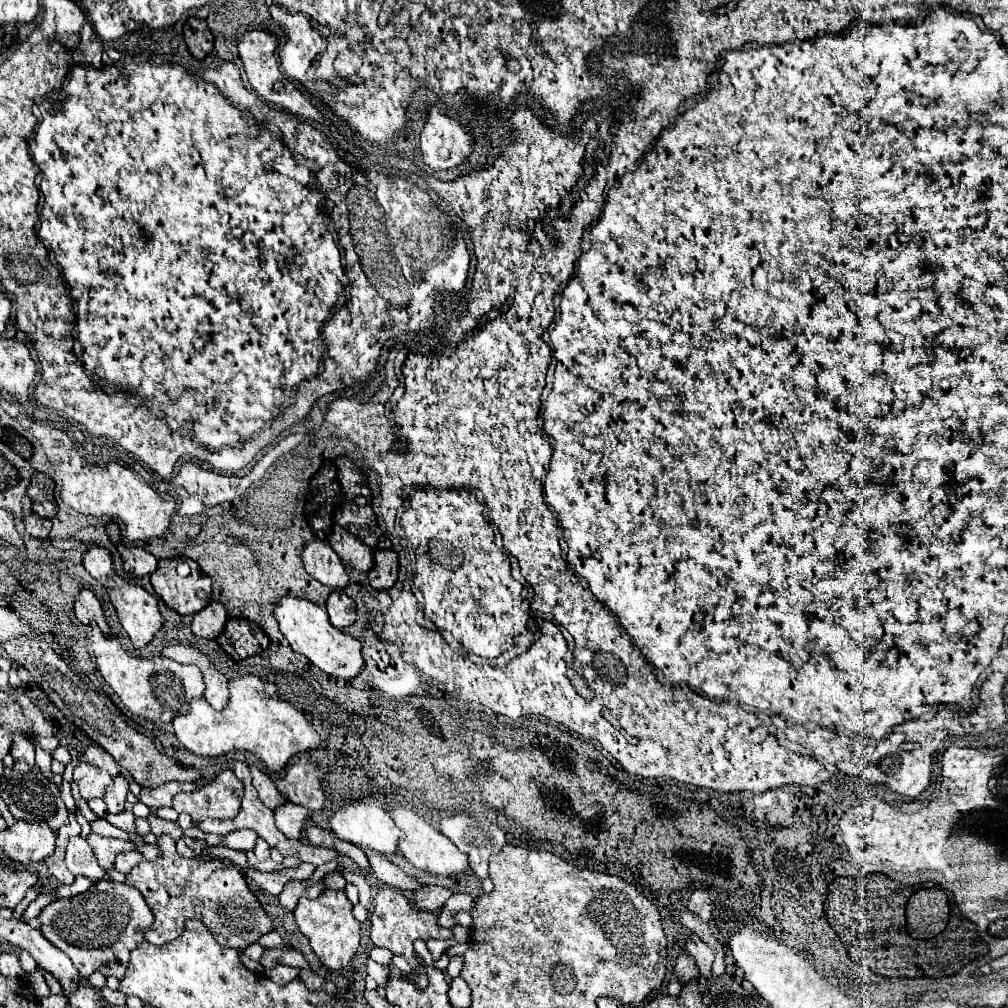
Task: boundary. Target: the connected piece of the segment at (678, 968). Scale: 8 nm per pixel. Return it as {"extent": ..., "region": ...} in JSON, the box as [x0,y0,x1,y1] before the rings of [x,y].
{"extent":[674,952,700,984],"region":[[[680,952],[680,954],[678,954],[678,960],[676,960],[676,964],[674,964],[674,974],[678,976],[678,980],[680,980],[682,984],[686,984],[686,982],[698,978],[698,976],[700,976],[700,970],[698,970],[694,958],[690,958],[686,952]]]}

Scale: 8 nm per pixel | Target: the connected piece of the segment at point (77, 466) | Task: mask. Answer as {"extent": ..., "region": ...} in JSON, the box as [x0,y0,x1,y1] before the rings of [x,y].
{"extent":[30,416,174,542],"region":[[[46,416],[38,422],[34,420],[30,424],[30,430],[44,446],[46,458],[52,464],[52,472],[47,475],[54,480],[54,483],[62,485],[60,496],[68,506],[72,506],[80,514],[112,516],[112,518],[124,522],[126,532],[128,532],[126,534],[128,542],[162,536],[168,530],[168,518],[174,510],[174,502],[162,500],[148,484],[134,478],[134,474],[120,464],[106,464],[106,466],[88,464],[76,452],[76,444],[66,436],[66,432],[44,426],[40,422],[46,422]]]}

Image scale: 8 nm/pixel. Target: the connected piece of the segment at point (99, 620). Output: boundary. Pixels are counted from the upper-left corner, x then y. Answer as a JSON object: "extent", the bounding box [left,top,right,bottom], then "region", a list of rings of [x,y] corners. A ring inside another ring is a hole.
{"extent":[74,590,110,636],"region":[[[80,590],[80,594],[76,596],[76,602],[74,602],[74,614],[82,624],[88,626],[90,622],[96,622],[100,626],[100,630],[104,632],[104,636],[110,634],[110,628],[108,628],[108,624],[104,620],[102,606],[100,606],[98,598],[90,590]]]}

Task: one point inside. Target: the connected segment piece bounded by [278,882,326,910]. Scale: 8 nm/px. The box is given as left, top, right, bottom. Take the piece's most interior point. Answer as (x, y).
(294, 891)

